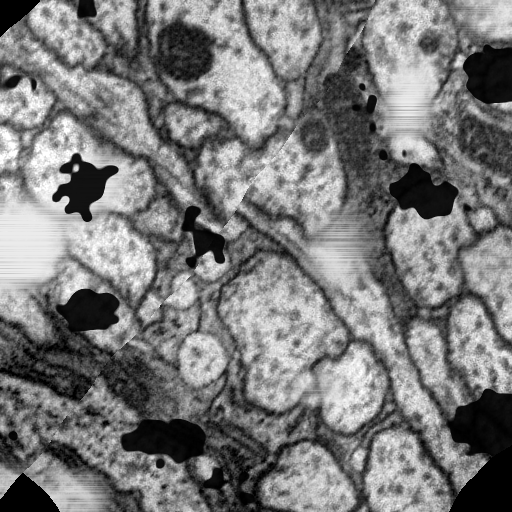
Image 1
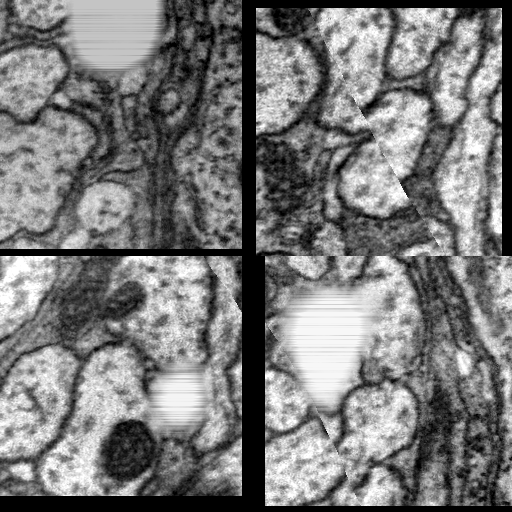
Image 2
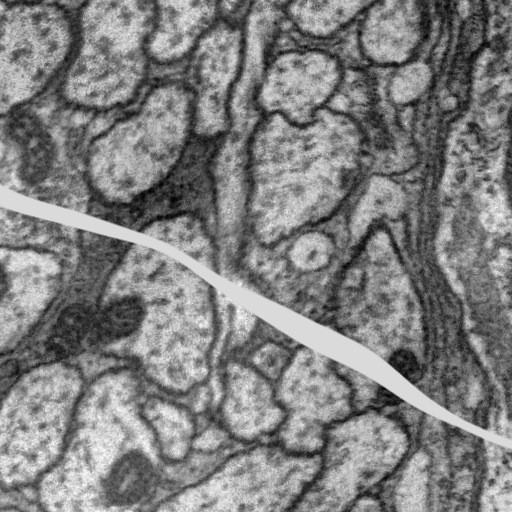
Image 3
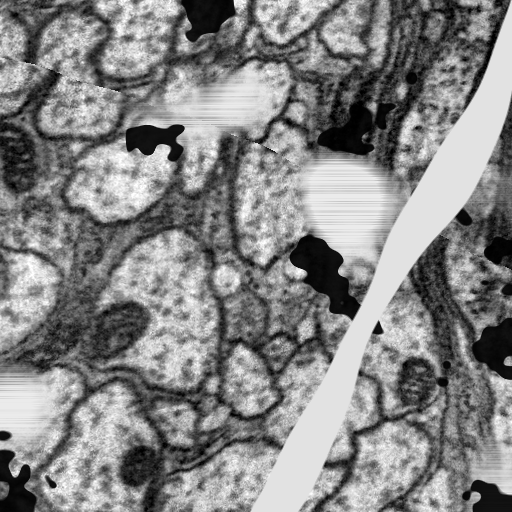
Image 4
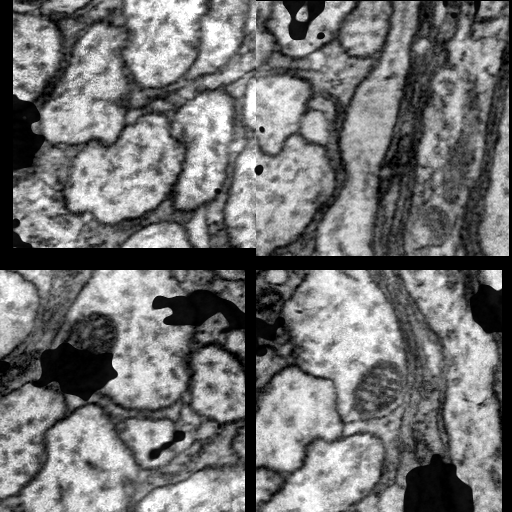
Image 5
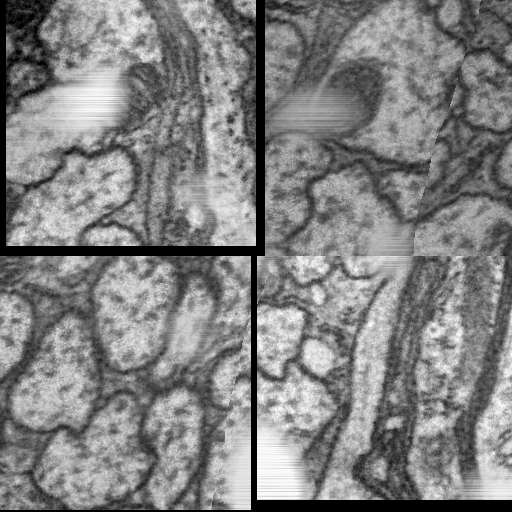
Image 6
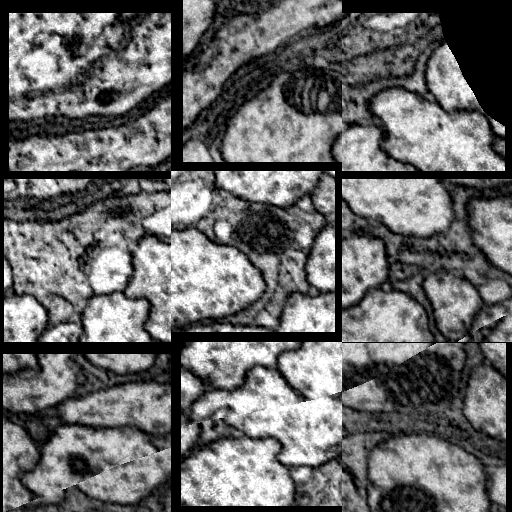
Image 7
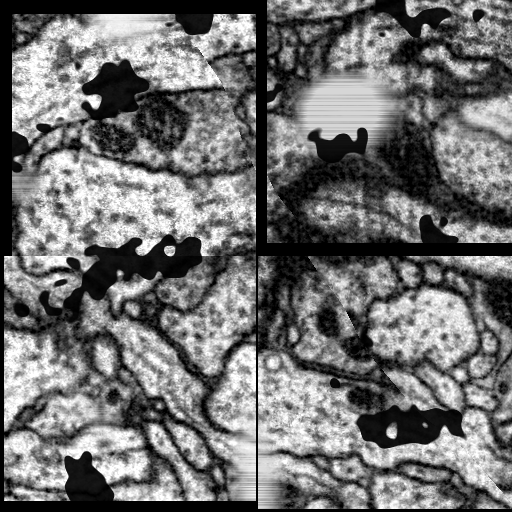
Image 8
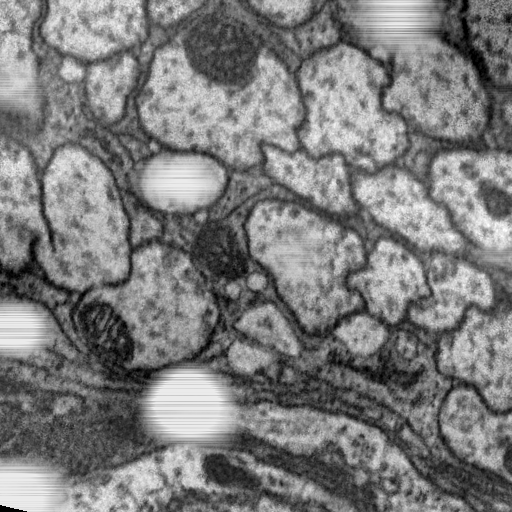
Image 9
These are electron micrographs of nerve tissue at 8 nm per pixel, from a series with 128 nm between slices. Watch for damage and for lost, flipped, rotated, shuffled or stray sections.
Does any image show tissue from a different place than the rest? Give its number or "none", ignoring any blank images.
8

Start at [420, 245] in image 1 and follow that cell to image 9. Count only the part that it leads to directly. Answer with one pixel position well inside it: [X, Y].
[341, 88]

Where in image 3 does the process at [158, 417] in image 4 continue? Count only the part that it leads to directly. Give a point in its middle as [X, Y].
[175, 429]

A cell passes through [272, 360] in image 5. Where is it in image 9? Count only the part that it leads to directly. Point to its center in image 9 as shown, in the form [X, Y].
[144, 227]

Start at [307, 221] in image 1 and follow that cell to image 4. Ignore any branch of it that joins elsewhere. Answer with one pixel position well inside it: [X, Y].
[160, 318]

